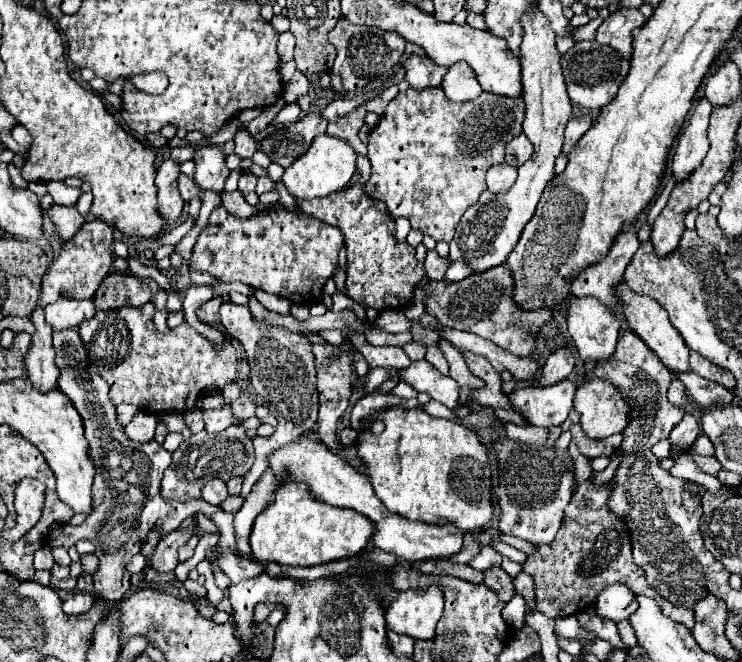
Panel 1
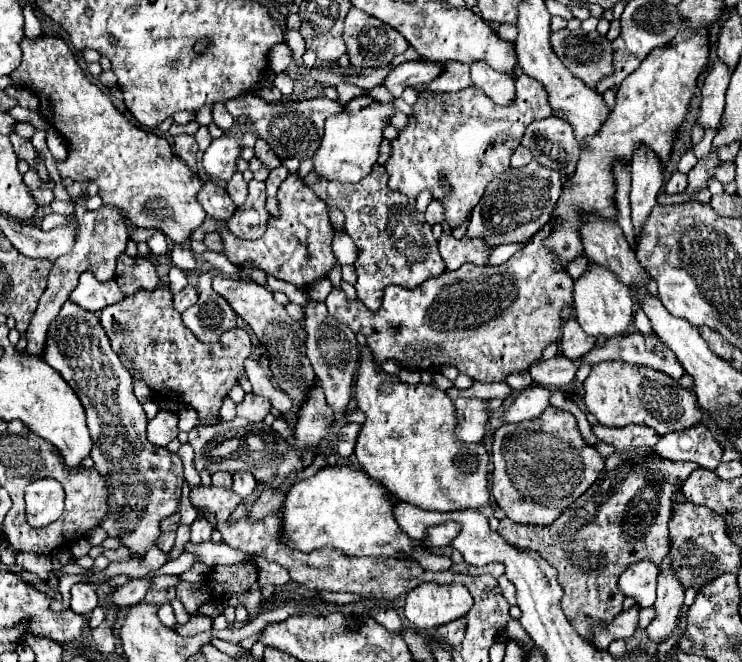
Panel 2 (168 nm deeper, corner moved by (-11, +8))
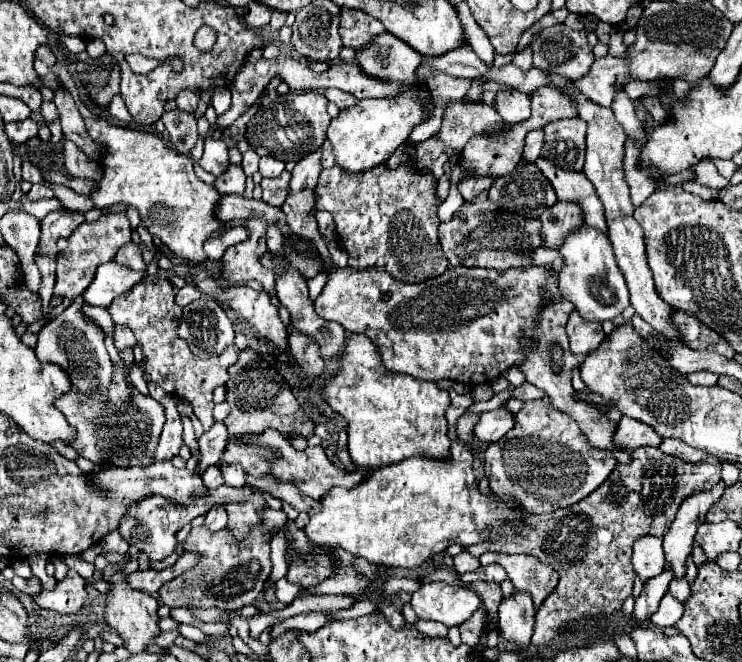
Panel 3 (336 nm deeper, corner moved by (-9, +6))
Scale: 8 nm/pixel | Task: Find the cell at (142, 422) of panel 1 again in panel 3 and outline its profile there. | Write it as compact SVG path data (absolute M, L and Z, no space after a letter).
M148 382L148 394L154 396L164 408L166 408L166 424L156 448L156 460L164 462L164 460L172 460L174 456L178 456L180 448L184 446L182 440L182 422L180 422L180 414L176 408L176 400L174 396L166 394L160 386L154 386L154 382Z

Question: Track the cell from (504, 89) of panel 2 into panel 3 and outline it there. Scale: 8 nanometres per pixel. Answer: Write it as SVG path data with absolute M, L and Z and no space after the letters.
M518 90L514 92L498 92L496 110L504 118L506 124L518 124L530 118L530 96Z

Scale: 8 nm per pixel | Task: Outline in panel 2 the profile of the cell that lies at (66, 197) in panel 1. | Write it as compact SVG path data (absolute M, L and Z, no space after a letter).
M80 196L74 200L74 208L76 208L76 220L78 220L78 232L76 232L76 244L74 248L60 256L60 260L54 262L52 272L48 274L48 288L44 292L44 296L40 298L40 304L36 308L36 314L26 330L26 352L30 356L42 356L44 352L44 340L48 338L48 328L52 324L52 320L58 316L62 304L68 300L68 294L72 292L72 288L76 286L76 280L80 276L80 272L92 272L96 274L96 278L100 282L108 282L114 278L114 270L116 270L116 260L118 256L124 252L126 242L128 242L128 226L126 220L122 218L122 214L112 208L112 206L102 206L96 212L90 212L86 208L86 196Z

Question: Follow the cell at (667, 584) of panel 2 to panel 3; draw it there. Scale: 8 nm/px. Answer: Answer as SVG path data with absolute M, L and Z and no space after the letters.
M724 482L716 484L712 490L702 490L698 494L690 494L686 502L678 508L678 514L670 526L670 530L664 534L664 552L666 552L666 564L672 566L676 578L686 574L684 560L690 556L690 548L694 542L694 534L698 526L704 522L710 506L714 506L720 496L724 494Z

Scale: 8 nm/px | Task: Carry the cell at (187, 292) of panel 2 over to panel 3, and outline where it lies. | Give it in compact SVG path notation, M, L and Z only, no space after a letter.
M186 284L184 288L178 290L176 294L176 304L178 306L188 306L190 302L194 302L196 298L200 298L200 290L194 284Z

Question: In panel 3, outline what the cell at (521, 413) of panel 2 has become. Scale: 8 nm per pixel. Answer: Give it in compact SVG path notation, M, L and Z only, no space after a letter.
M498 408L492 412L484 412L474 426L472 434L476 440L492 444L498 442L510 428L514 426L514 414L510 414L506 408Z

